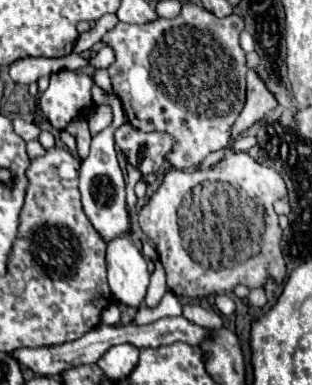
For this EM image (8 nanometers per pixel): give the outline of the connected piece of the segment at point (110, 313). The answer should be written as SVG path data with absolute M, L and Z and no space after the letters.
M115 301L109 303L109 307L105 309L105 315L101 317L101 321L103 321L105 325L117 325L117 323L121 321L121 313L119 313L119 307L117 307Z

